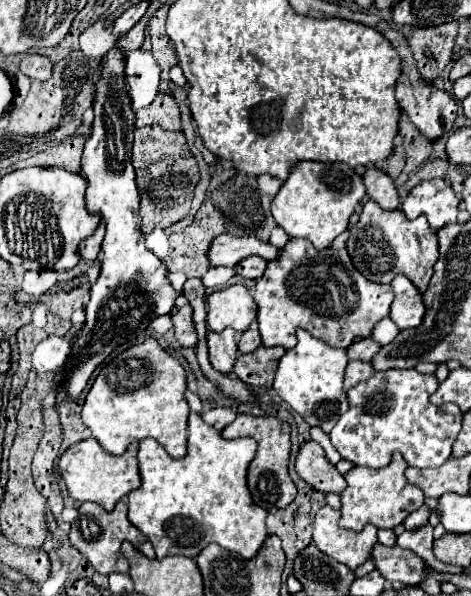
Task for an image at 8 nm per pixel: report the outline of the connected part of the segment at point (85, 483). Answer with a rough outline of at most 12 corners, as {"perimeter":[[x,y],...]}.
{"perimeter":[[96,438],[70,446],[70,496],[112,510],[140,486],[138,442],[122,456]]}

